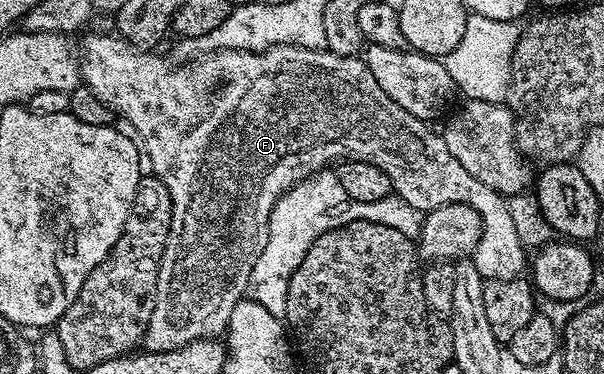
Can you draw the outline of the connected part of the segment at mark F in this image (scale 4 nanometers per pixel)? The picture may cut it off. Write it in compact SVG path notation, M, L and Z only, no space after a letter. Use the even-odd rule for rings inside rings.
M96 32L92 36L83 38L78 61L81 83L84 87L92 90L92 94L96 94L96 98L100 98L100 102L104 102L104 106L108 106L119 117L125 117L128 122L132 122L132 125L136 126L140 137L143 138L143 149L146 150L148 158L151 159L150 172L159 176L164 182L164 186L168 186L168 194L172 198L172 222L158 271L158 285L154 295L152 318L146 327L145 351L167 352L173 348L183 348L188 342L221 337L227 331L229 315L232 314L233 307L236 306L238 300L246 296L246 287L248 286L248 278L252 274L252 266L256 266L256 258L260 258L264 246L268 246L268 226L276 202L292 185L299 184L301 180L308 178L313 172L323 171L329 167L334 156L344 158L350 155L359 160L367 160L370 164L375 164L380 170L384 170L384 174L388 174L390 187L397 196L408 206L414 206L424 213L431 212L436 206L444 206L452 202L472 206L472 210L476 210L482 219L482 233L478 244L474 247L472 259L476 270L482 275L483 281L517 280L523 275L522 266L525 262L527 265L528 252L520 242L520 234L516 234L516 226L512 223L512 214L507 197L488 186L484 186L484 182L480 182L480 178L472 178L472 174L468 174L468 170L464 170L464 166L460 166L460 162L456 162L456 158L452 158L452 150L448 150L446 139L441 134L437 131L433 132L427 121L413 117L412 114L408 114L407 110L401 109L396 102L388 98L388 95L380 90L379 83L372 76L365 59L358 56L337 56L335 52L326 48L302 49L296 45L276 45L262 52L222 49L185 64L175 63L170 58L165 60L164 57L157 56L156 53L157 51L154 50L136 48L117 34L104 36Z

